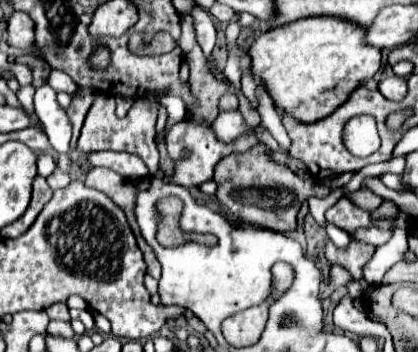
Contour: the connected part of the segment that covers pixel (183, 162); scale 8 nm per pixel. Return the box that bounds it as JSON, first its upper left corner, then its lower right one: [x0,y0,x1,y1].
[165,120,257,188]

